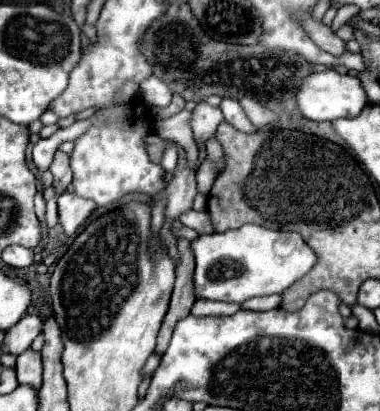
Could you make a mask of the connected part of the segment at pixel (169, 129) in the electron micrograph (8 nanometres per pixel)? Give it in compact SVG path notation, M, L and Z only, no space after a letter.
M183 110L170 118L156 122L156 128L161 138L181 145L186 151L188 163L195 166L199 162L199 154L192 138L190 119L191 113Z

